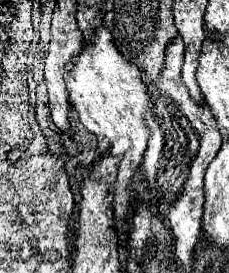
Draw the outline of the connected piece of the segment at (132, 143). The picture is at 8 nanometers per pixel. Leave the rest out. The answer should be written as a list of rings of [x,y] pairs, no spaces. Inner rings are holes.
[[[105,25],[97,27],[97,35],[93,37],[91,45],[83,47],[81,55],[73,61],[71,71],[65,75],[65,85],[69,91],[69,101],[79,115],[79,121],[97,137],[99,153],[101,155],[119,155],[119,157],[129,155],[131,169],[137,171],[137,167],[147,151],[147,143],[149,143],[149,127],[145,127],[145,107],[149,103],[149,95],[147,95],[145,83],[141,81],[141,71],[137,69],[137,65],[133,61],[123,59],[123,55],[117,51],[117,47],[111,39],[111,33],[107,31]]]

